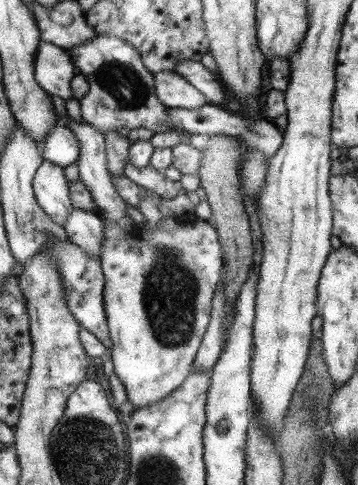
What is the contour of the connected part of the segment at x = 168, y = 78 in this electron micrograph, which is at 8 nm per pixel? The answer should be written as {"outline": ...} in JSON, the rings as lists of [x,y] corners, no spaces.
{"outline":[[[160,71],[155,76],[155,93],[167,108],[194,110],[207,103],[206,97],[176,71]]]}

